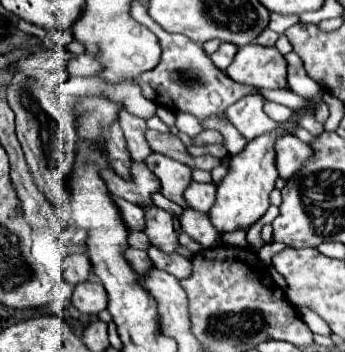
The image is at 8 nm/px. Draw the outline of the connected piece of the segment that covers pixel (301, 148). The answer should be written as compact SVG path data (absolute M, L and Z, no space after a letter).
M281 135L275 139L275 167L279 177L289 179L295 175L307 157L311 157L311 147L297 137Z

